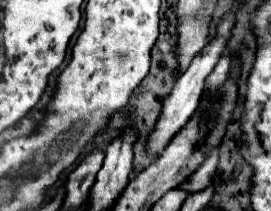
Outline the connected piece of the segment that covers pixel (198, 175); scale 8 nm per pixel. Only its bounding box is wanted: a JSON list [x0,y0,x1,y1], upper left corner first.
[179,150,217,194]

